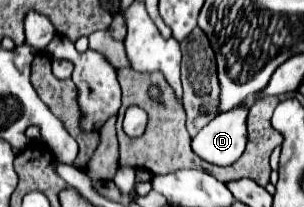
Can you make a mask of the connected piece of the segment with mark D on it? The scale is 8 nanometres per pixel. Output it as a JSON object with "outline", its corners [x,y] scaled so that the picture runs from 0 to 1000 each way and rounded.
{"outline":[[[793,517],[720,556],[628,671],[628,729],[648,739],[648,758],[668,778],[694,778],[701,797],[773,787],[813,691],[806,575],[813,527]]]}

